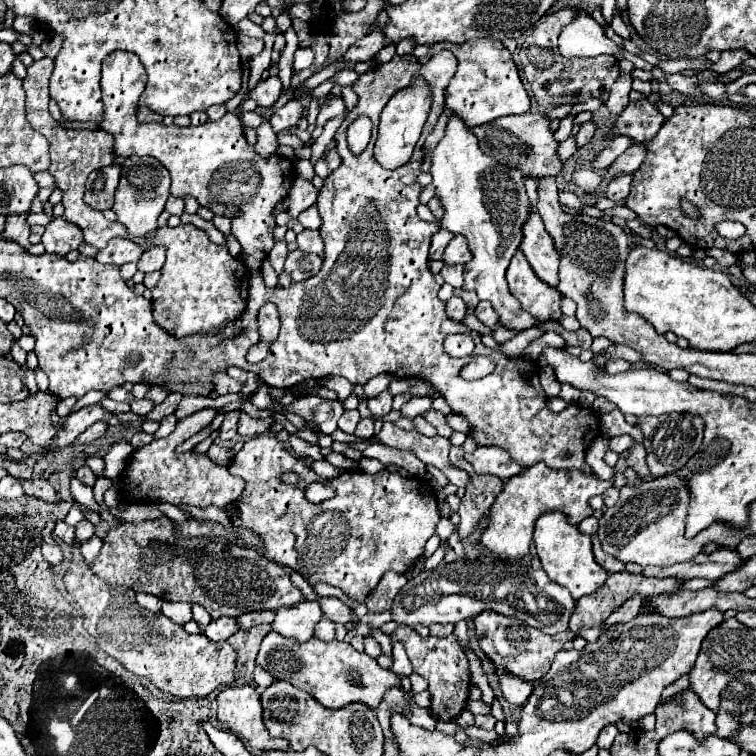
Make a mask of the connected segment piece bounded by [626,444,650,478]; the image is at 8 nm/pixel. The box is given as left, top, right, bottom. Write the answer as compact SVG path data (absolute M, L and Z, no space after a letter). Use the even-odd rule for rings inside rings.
M634 444L630 448L630 456L628 456L628 466L634 468L642 478L648 478L650 476L650 470L646 468L646 450L642 448L642 444Z

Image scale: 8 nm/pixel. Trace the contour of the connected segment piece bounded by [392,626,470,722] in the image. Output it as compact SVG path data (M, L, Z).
M398 626L398 630L392 634L392 642L402 640L406 644L408 658L414 666L414 672L418 672L422 678L428 680L428 690L430 690L430 712L436 720L452 722L460 716L468 702L468 692L470 692L470 664L460 648L458 640L454 634L446 638L436 638L436 636L426 636L422 638L416 634L412 628Z

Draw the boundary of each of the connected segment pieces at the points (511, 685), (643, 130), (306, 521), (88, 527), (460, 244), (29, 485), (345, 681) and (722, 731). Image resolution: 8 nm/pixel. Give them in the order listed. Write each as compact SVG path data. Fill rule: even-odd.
M496 666L496 674L500 678L500 686L502 686L502 694L510 704L522 704L528 700L534 682L528 682L524 678L518 678L514 674L510 674L508 670Z
M642 98L638 102L630 102L626 110L620 114L616 122L616 134L626 134L634 138L636 142L650 140L658 134L660 126L664 124L663 115L650 104L648 98Z
M262 434L262 436L254 436L254 438L246 440L228 470L232 474L244 478L244 482L246 482L244 492L234 502L240 518L234 520L232 524L254 530L264 542L266 558L300 572L310 584L320 580L320 582L338 586L350 600L360 602L360 604L378 586L378 582L382 580L382 576L388 570L400 572L400 574L408 572L408 568L422 556L424 544L434 534L434 528L440 520L434 492L426 480L404 478L400 474L390 474L388 470L382 470L376 474L346 470L338 478L324 480L312 468L304 466L300 458L290 456L288 446L280 440L276 440L274 434ZM284 470L298 472L300 482L296 486L282 484L280 474ZM323 481L324 484L328 484L336 490L336 496L328 498L324 502L318 502L318 504L308 502L308 498L304 494L306 488L312 482Z
M85 519L77 523L75 528L74 544L77 546L81 546L89 540L86 537L91 537L94 534L94 525Z
M454 236L442 256L442 262L444 264L466 264L468 260L470 260L470 248L466 248L466 238Z
M20 480L24 484L24 492L26 494L32 494L32 496L42 496L44 500L52 502L56 498L56 492L54 488L46 482L46 480Z
M268 632L262 640L256 664L262 666L278 680L286 680L292 686L308 692L326 708L342 708L354 700L376 708L390 686L400 686L400 678L382 666L376 664L366 652L358 652L350 642L322 642L318 638L310 638L308 642L290 640L286 636L278 636L278 632Z
M718 712L716 714L716 734L722 736L722 738L728 738L736 728L738 728L738 716L736 714L730 714L730 712Z

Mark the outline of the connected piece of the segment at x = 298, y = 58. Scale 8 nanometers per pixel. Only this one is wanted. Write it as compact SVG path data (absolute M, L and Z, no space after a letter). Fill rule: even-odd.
M298 48L294 54L294 72L300 72L304 68L308 68L314 60L314 52L312 48Z

